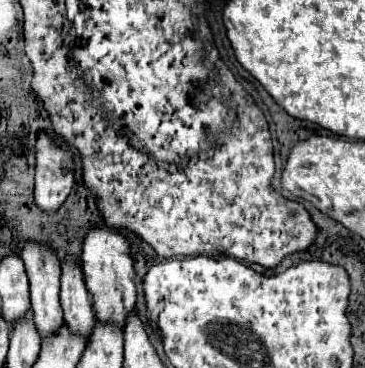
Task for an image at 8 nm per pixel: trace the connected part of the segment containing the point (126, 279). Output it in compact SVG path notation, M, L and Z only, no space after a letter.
M90 229L86 233L84 251L82 251L82 271L84 271L86 287L92 295L96 317L104 323L118 325L122 331L124 331L124 323L128 321L128 313L132 313L136 305L134 269L128 251L130 251L128 241L110 229Z

